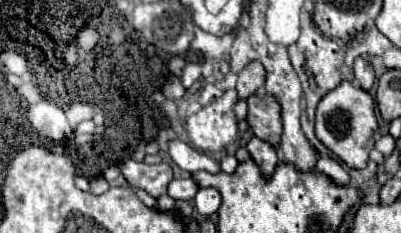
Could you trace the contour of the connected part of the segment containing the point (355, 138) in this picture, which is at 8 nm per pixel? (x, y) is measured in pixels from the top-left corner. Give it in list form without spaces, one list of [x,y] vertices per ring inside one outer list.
[[[341,82],[335,90],[325,94],[325,98],[317,106],[317,122],[315,122],[315,136],[335,154],[339,156],[349,168],[365,168],[369,160],[369,150],[375,144],[375,130],[377,130],[377,116],[375,116],[375,102],[369,92],[361,90],[353,82]]]

